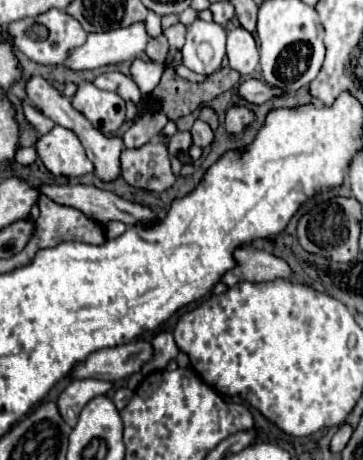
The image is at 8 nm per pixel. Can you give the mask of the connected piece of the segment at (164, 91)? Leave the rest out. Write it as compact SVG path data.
M175 64L167 66L163 72L161 82L153 90L153 98L161 104L161 110L171 118L177 120L181 114L189 114L199 108L203 102L213 100L217 94L233 88L239 82L241 74L231 70L229 66L215 72L203 84L193 84L183 80L175 74Z

